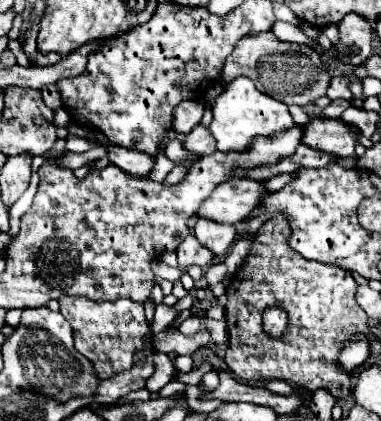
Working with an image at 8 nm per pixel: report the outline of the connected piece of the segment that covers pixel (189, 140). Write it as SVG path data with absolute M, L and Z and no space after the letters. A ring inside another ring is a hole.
M197 124L187 136L185 140L181 142L183 148L191 154L197 154L197 156L205 156L205 154L211 154L215 152L215 140L213 136L209 134L207 128L203 128L201 124Z

